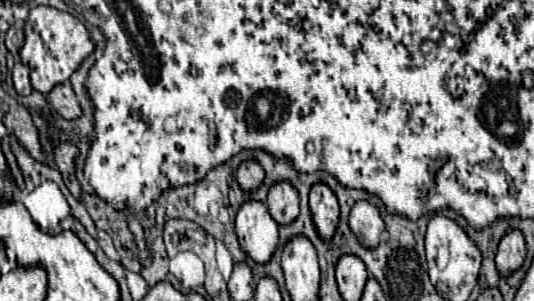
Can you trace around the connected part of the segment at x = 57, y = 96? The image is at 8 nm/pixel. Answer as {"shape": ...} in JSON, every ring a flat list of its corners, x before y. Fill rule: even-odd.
{"shape":[[60,84,60,86,56,86,46,100,48,100,50,106,52,106,62,118,66,118,66,120,76,120,76,118,80,118,80,114,82,114,80,104,78,104,76,94,74,94,74,90,72,90,70,84]]}

